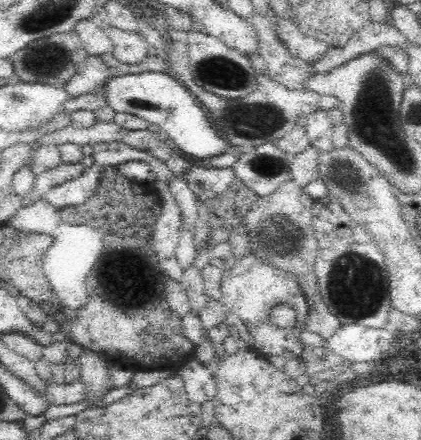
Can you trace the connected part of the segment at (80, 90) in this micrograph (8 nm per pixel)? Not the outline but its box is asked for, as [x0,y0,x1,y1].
[64,54,109,98]

